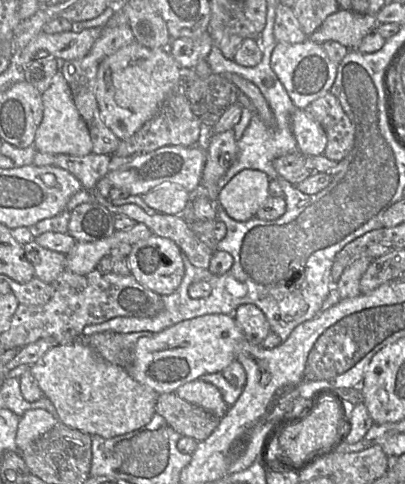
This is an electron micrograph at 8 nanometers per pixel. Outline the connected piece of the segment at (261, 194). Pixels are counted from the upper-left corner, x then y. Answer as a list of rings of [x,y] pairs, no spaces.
[[[246,169],[237,173],[218,194],[218,202],[232,219],[238,222],[255,217],[258,209],[270,197],[269,176],[259,170]]]

